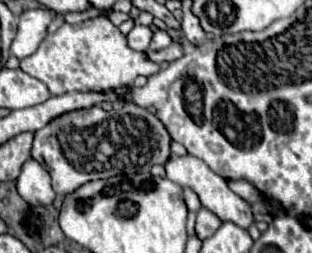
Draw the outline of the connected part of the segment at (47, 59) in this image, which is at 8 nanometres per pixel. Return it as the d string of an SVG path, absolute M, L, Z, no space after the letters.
M108 17L86 19L76 25L64 23L54 33L48 33L38 49L20 61L20 69L44 81L52 95L68 91L96 91L120 85L132 85L138 75L154 75L160 71L158 63L148 61L142 53L126 45L126 37Z

